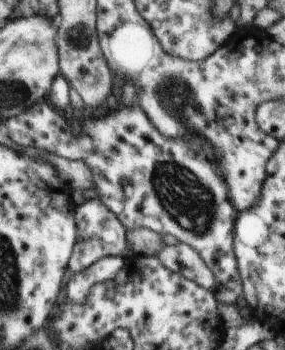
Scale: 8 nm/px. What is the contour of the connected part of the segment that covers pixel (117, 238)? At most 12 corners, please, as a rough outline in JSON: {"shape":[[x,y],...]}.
{"shape":[[100,200],[76,205],[68,271],[126,258],[126,229]]}

